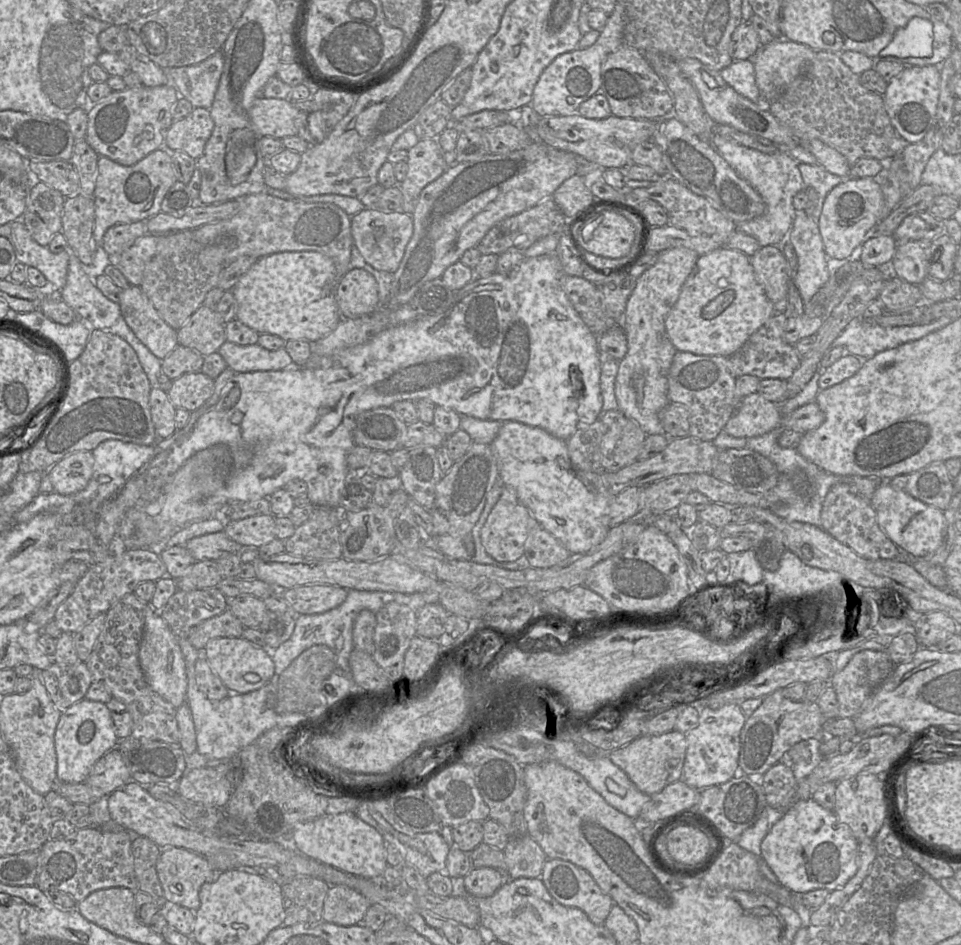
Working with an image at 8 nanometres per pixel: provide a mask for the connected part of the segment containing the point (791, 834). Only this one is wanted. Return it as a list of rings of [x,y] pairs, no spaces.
[[[812,798],[792,803],[781,815],[776,815],[761,842],[761,856],[776,875],[779,883],[795,895],[816,889],[834,891],[845,886],[858,870],[859,842],[849,827],[841,823],[832,810],[827,810]]]

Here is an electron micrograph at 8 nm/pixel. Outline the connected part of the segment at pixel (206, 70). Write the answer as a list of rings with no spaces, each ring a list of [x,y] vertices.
[[[222,50],[217,51],[204,61],[190,66],[162,68],[167,75],[170,84],[178,91],[179,97],[183,97],[191,102],[192,106],[210,109],[213,104],[215,92],[223,71],[224,55]]]

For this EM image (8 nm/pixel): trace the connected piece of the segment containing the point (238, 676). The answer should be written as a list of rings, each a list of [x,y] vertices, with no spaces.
[[[220,637],[210,639],[202,655],[227,689],[239,694],[258,690],[272,678],[275,665],[267,647],[254,645],[242,637]]]

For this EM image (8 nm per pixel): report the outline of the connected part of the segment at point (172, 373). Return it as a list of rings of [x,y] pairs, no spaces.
[[[178,344],[175,349],[161,361],[162,372],[171,380],[186,373],[199,372],[204,356],[198,351]]]

